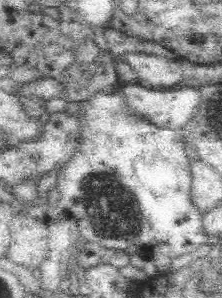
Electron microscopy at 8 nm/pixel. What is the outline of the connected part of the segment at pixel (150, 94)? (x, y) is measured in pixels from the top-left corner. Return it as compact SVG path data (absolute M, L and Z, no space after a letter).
M195 79L169 89L145 88L138 83L124 83L123 92L135 111L144 113L148 120L160 127L179 131L188 126L200 103L199 82Z

